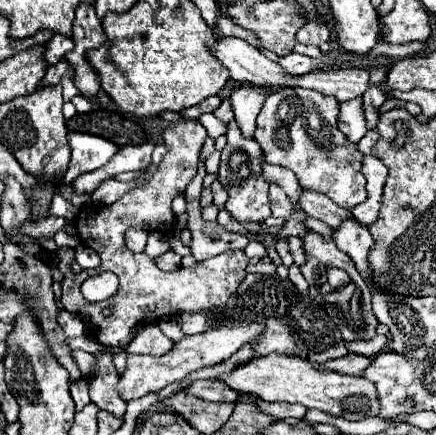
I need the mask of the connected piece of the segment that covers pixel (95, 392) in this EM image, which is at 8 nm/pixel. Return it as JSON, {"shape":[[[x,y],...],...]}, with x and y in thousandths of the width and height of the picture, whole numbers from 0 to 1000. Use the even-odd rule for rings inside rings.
{"shape":[[[243,802],[220,811],[220,821],[229,821],[229,867],[220,867],[220,876],[206,876],[206,917],[229,940],[266,959],[284,959],[289,922],[275,913],[266,890],[275,876],[275,862],[261,848],[257,811]]]}

